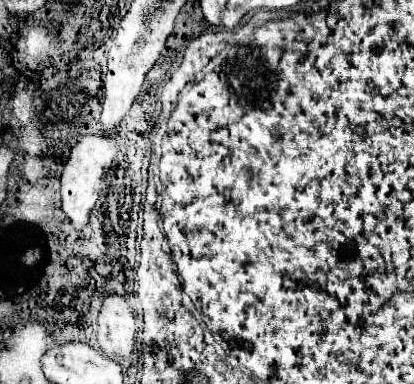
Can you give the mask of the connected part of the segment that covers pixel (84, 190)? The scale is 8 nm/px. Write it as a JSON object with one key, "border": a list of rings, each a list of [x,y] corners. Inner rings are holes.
{"border":[[[85,135],[71,147],[61,173],[61,197],[63,197],[63,211],[71,219],[75,229],[83,229],[87,225],[89,213],[97,203],[105,183],[105,169],[111,167],[113,159],[115,159],[115,141],[109,135]]]}

